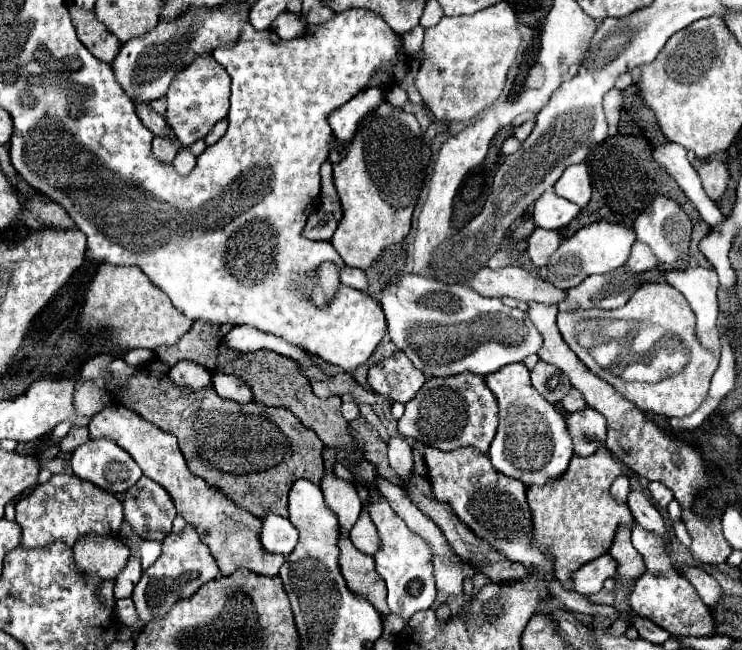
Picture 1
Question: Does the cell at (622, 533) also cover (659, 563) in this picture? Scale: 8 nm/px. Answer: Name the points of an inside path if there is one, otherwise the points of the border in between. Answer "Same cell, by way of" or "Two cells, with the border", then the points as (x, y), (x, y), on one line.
Two cells, with the border (631, 528), (632, 544), (643, 556), (646, 567), (644, 573), (632, 583)

